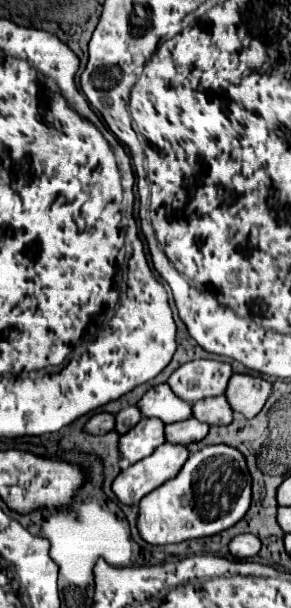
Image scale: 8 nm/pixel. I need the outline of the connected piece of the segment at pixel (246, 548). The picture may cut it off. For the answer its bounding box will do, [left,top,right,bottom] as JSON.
[228,534,262,560]

